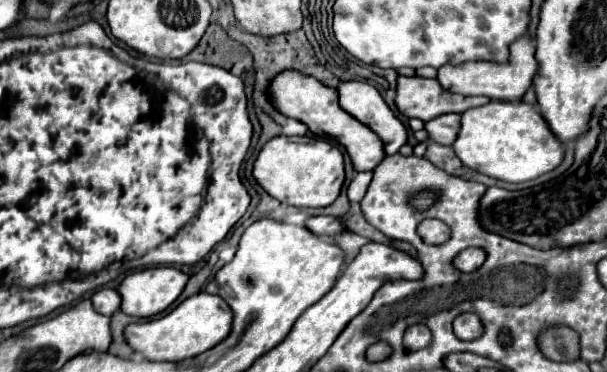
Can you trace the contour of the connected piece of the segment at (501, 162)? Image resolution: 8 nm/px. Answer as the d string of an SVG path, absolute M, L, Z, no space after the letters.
M490 102L480 108L470 108L462 114L460 132L452 144L464 166L504 180L526 182L554 170L564 158L564 146L550 132L544 118L526 102Z

